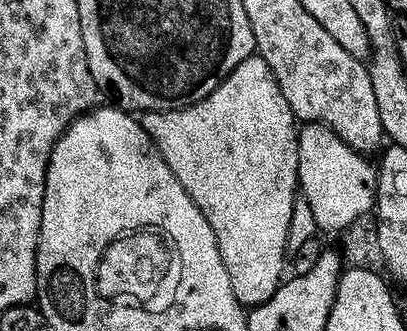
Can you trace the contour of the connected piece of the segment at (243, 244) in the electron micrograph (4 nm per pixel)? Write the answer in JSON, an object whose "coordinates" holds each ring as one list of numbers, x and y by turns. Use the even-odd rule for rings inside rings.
{"coordinates":[[258,56,246,58,208,98,178,110,144,113,141,121,143,131,151,137,173,176,177,176,181,188,189,192,193,204,209,220,221,260,225,260,225,272,229,272,229,284,233,284,233,296,245,308,267,302,284,277,283,257,289,254,290,220,299,190,297,119,279,91,279,82,269,64]]}

